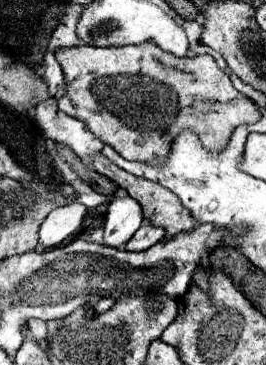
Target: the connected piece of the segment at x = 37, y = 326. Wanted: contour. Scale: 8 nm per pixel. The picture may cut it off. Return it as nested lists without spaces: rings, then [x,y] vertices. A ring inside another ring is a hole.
[[[30,320],[30,322],[28,322],[28,330],[30,330],[30,334],[34,336],[34,340],[36,340],[38,344],[42,344],[42,342],[46,340],[46,336],[48,336],[46,322],[42,322],[42,320]]]

